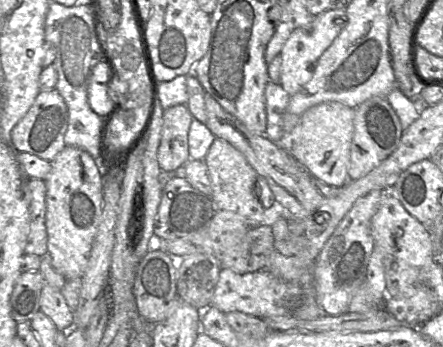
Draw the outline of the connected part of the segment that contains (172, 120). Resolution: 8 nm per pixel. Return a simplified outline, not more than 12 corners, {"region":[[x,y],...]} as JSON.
{"region":[[185,104],[163,110],[157,161],[180,173],[190,160]]}

